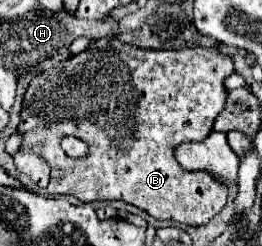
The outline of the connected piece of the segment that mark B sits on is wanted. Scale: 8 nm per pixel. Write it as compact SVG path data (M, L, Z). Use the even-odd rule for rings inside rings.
M103 37L93 41L83 53L79 55L71 55L69 59L61 61L61 65L51 67L41 71L37 77L31 79L27 93L23 97L23 109L21 109L21 121L17 127L17 133L23 137L23 143L19 149L27 149L33 153L39 153L51 168L50 181L47 186L47 193L55 195L73 195L77 197L81 203L91 203L91 201L109 201L109 199L121 199L125 203L131 203L143 211L147 211L151 217L155 219L171 219L183 225L205 225L213 215L219 213L219 209L225 205L227 201L227 185L223 185L221 181L215 181L215 177L211 177L211 173L207 173L205 169L199 171L187 171L181 165L177 165L175 161L175 149L181 143L187 141L205 141L205 137L213 131L213 121L215 117L223 111L223 105L227 101L227 91L223 87L223 79L227 75L233 73L233 61L229 55L219 53L215 47L191 47L191 49L139 49L135 45L129 43L121 43L117 37ZM67 135L75 135L81 141L85 141L89 145L89 153L87 157L79 157L75 161L75 157L67 157L59 145L59 141Z

